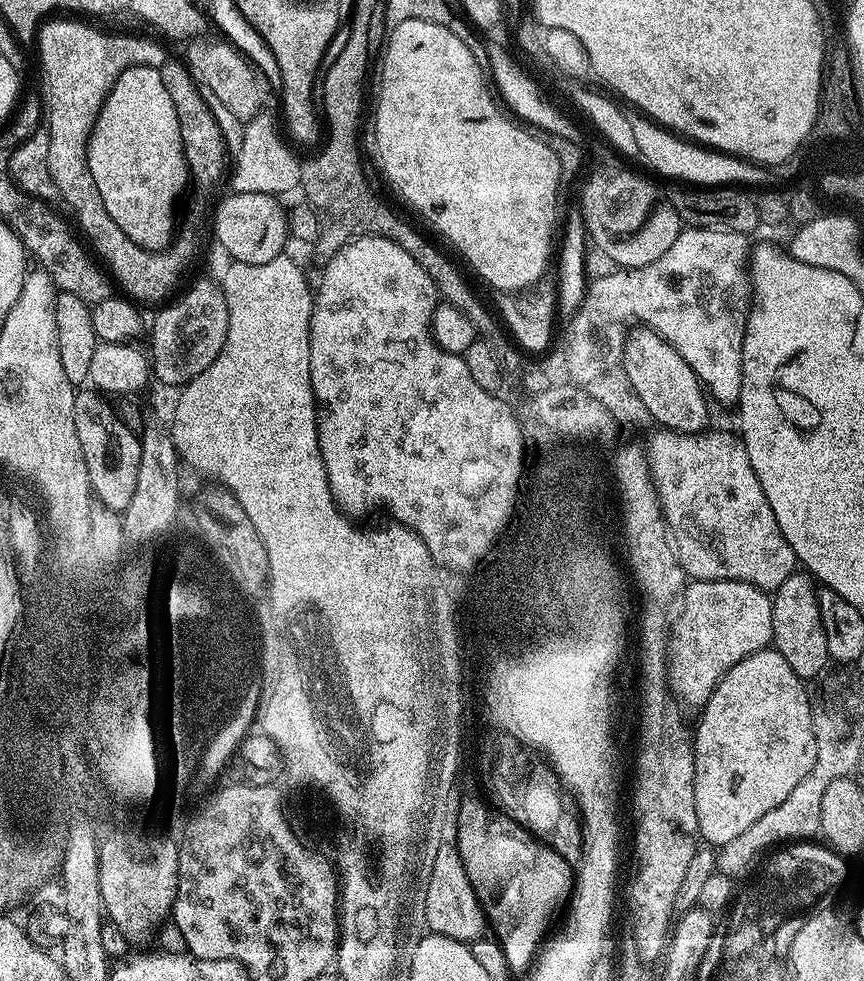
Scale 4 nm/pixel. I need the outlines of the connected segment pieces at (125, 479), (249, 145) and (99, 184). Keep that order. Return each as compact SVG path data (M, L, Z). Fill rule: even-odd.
M77 391L74 398L74 430L78 430L78 442L82 442L82 454L86 458L87 487L92 489L92 495L100 500L116 514L123 514L126 506L130 506L130 498L134 498L134 486L138 486L138 466L142 462L142 450L140 449L140 436L132 434L116 416L111 403L104 400L105 397L99 391Z
M262 110L258 113L256 113L255 116L251 118L251 120L247 121L247 124L243 127L245 128L243 134L242 134L242 140L240 142L240 146L238 148L238 154L236 156L236 164L234 166L234 172L230 174L230 180L232 176L232 186L231 189L238 193L270 193L275 196L283 196L282 194L286 192L290 192L293 189L296 190L300 185L301 180L301 170L302 170L302 164L301 161L297 160L297 158L292 154L291 150L286 146L285 142L282 140L281 136L278 134L278 130L274 124L273 118L267 113L268 111Z
M134 65L114 82L92 124L88 140L88 166L102 203L107 213L116 218L116 224L120 224L120 228L124 228L132 240L140 240L141 246L160 248L160 244L168 240L172 219L178 215L176 196L183 194L184 187L189 187L190 169L183 154L177 111L162 82L159 68Z

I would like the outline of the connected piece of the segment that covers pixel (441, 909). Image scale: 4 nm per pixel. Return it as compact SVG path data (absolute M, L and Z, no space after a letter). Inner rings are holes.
M445 846L434 860L430 883L427 886L426 926L433 935L454 938L455 941L470 944L483 937L483 930L488 926L487 917L480 900L474 894L469 878L466 877L465 867L460 863L459 855L452 852L452 849Z

